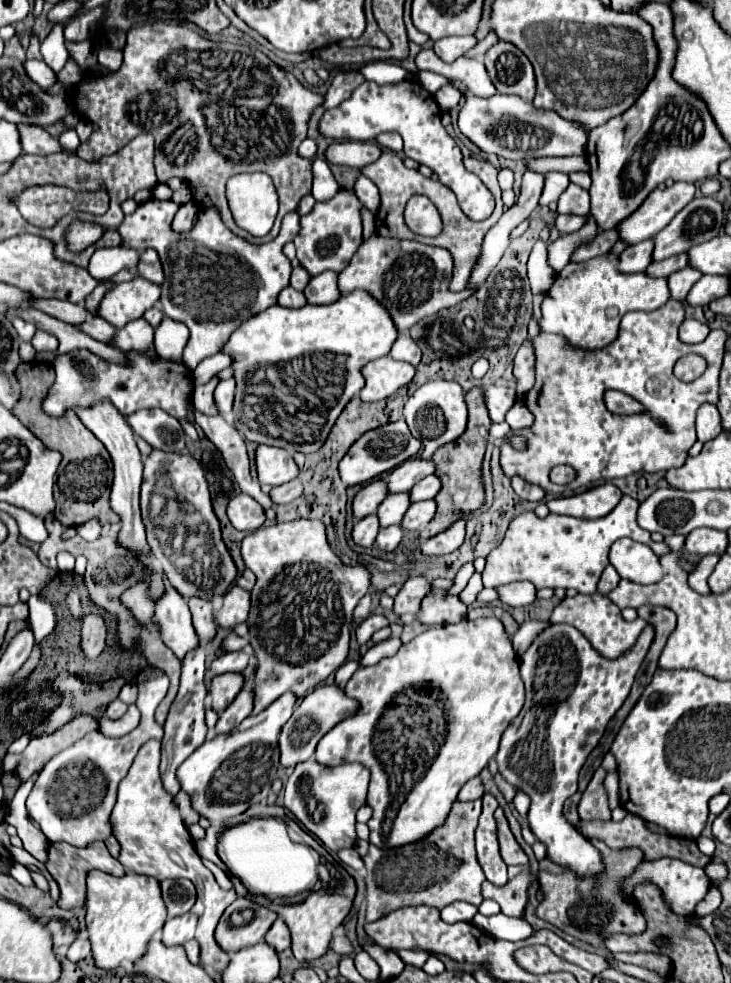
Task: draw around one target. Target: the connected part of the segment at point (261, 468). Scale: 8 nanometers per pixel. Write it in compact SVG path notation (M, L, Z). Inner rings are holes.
M264 444L258 446L256 450L256 468L260 484L270 484L270 486L286 484L294 480L300 472L288 450Z

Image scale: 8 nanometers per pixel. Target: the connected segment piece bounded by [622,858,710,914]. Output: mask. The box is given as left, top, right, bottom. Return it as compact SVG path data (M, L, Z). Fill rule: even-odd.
M660 858L660 860L654 860L654 862L642 862L636 872L622 882L622 890L628 898L632 898L632 888L634 884L638 882L644 882L644 880L650 880L654 882L666 896L668 904L672 906L672 910L676 914L694 914L694 906L706 896L708 892L708 876L704 874L704 870L696 868L696 866L688 866L686 862L680 862L676 858Z

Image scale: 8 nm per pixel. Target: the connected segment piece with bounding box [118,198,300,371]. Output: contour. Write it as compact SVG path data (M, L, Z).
M146 200L138 204L136 212L124 216L118 226L124 246L154 248L164 266L162 306L164 314L180 320L190 328L190 340L184 350L184 366L191 371L214 352L220 352L228 342L232 330L240 328L248 318L264 312L276 304L278 294L290 282L290 260L284 256L283 246L294 240L300 230L300 215L294 211L282 220L278 238L257 246L236 238L220 220L214 206L198 212L196 226L190 232L174 232L172 219L179 205L172 200Z

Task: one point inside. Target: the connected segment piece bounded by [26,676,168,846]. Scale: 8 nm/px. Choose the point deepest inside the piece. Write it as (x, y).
(72, 800)

